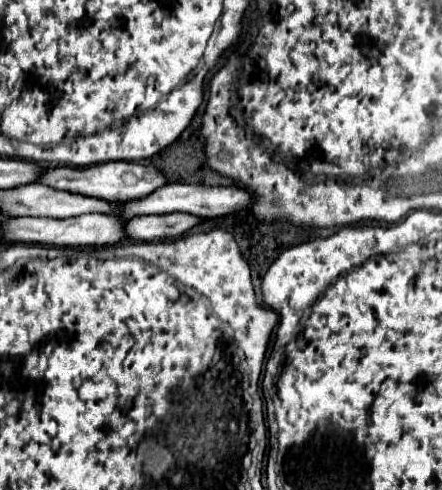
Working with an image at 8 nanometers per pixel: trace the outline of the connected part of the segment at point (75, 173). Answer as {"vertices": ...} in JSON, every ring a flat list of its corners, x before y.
{"vertices":[[106,162,106,164,96,164,88,168,46,168,40,172,38,182,44,186,50,186,54,190,62,192,76,192,82,196,96,196,100,200,116,202,116,200,132,200,138,196,146,196,154,192,156,188,166,184,166,178,162,172,158,172,154,166,142,166,136,162]]}

